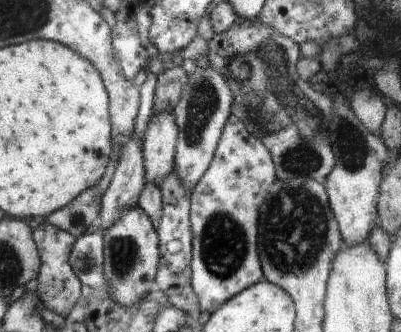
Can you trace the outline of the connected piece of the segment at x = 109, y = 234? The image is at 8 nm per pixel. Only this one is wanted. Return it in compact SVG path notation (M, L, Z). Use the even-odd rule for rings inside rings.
M139 205L127 208L110 229L105 229L103 235L103 269L102 275L108 285L108 297L130 309L138 305L144 297L155 293L155 277L160 265L160 246L157 230L150 217L142 211Z

